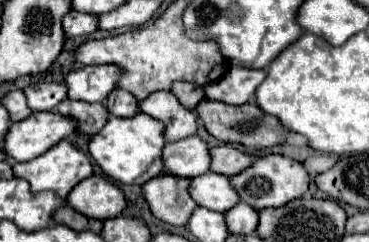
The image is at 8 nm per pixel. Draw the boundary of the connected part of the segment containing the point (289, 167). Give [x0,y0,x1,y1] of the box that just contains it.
[229,154,309,206]

